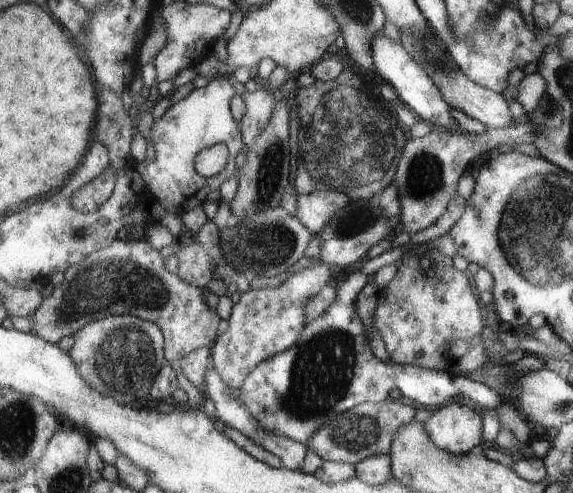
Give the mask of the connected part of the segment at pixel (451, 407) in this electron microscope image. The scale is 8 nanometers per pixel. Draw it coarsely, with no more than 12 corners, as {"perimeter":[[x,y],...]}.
{"perimeter":[[455,401],[423,427],[435,447],[465,455],[484,446],[480,413]]}

